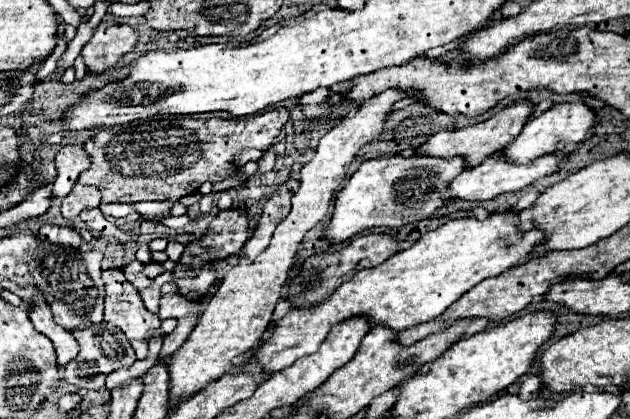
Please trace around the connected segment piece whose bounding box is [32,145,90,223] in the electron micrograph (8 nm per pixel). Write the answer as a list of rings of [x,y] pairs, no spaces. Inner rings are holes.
[[[66,145],[58,151],[56,155],[56,169],[58,177],[52,183],[52,207],[48,211],[32,219],[32,223],[49,222],[51,219],[56,220],[60,216],[62,199],[72,191],[78,175],[90,167],[90,157],[80,145]]]

